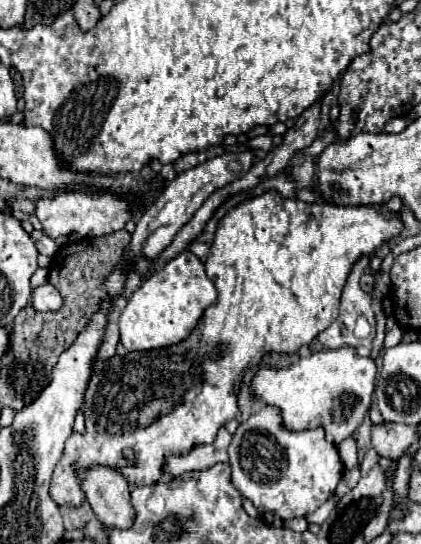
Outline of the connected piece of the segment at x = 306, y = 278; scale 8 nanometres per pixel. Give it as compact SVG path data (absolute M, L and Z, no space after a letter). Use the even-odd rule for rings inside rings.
M277 193L249 199L227 213L205 261L207 277L217 289L217 301L205 309L197 327L181 343L155 351L127 353L123 359L115 355L107 361L107 369L101 375L91 377L85 391L87 433L73 433L65 443L49 489L55 503L81 505L85 501L71 469L73 463L81 467L109 465L119 469L135 485L151 485L163 477L163 465L169 455L183 455L195 445L213 443L219 427L239 415L235 391L239 389L243 373L257 365L265 353L299 351L325 331L339 317L341 293L357 259L363 255L373 257L381 245L397 237L403 229L401 215L389 211L385 205L335 207L327 203L281 199ZM127 447L137 455L135 467L123 457L123 449Z

